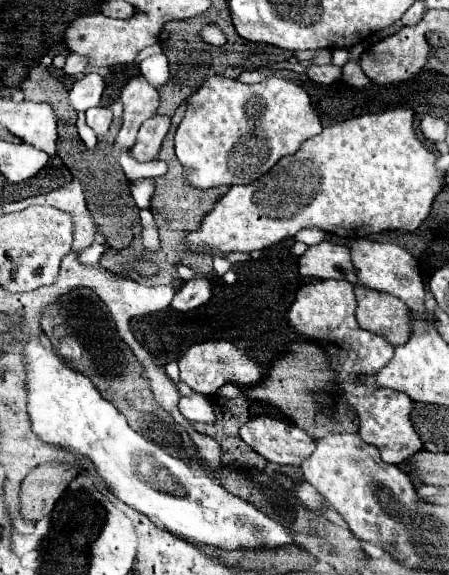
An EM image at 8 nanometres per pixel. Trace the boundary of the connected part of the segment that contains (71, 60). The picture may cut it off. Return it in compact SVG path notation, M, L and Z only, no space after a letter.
M69 54L63 70L65 70L69 76L77 76L77 74L85 72L85 68L87 68L87 58L83 58L81 54Z

